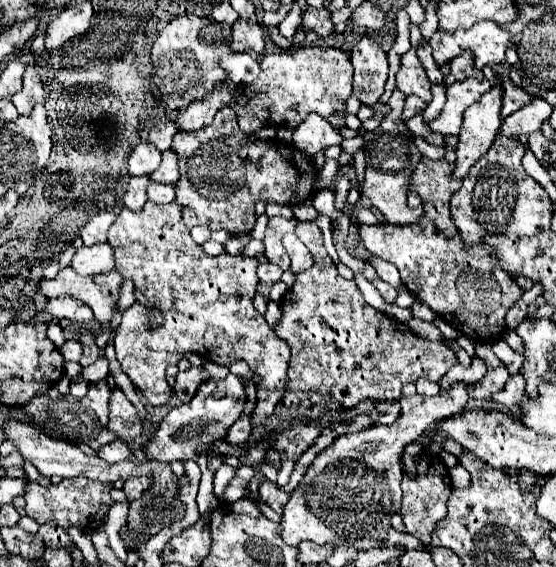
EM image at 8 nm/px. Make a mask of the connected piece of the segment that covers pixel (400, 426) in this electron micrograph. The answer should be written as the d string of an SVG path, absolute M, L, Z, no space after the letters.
M459 381L459 383L453 383L449 389L441 389L435 397L423 397L423 395L405 397L405 409L401 411L399 419L397 419L393 425L373 425L373 427L369 427L369 429L365 429L365 431L359 431L359 433L347 433L347 435L337 437L327 449L323 449L323 451L315 457L315 461L307 467L307 471L305 471L301 483L297 485L297 489L291 493L291 497L289 497L287 505L285 505L285 509L283 509L283 515L281 515L281 529L283 529L283 531L281 531L281 537L283 537L283 541L285 541L287 545L295 545L295 547L297 547L301 541L313 541L313 543L319 543L319 545L323 545L323 543L333 543L333 545L337 545L337 547L341 547L341 545L353 545L353 547L359 549L359 551L367 551L367 549L381 547L381 539L385 539L385 527L391 525L391 521L389 521L391 515L397 513L399 507L401 507L401 487L399 487L399 483L401 483L401 479L403 479L401 455L403 455L405 445L411 443L411 441L417 441L417 439L419 439L433 423L437 423L439 419L447 419L449 415L461 413L461 411L465 409L465 403L471 399L471 395L469 395L471 387L473 387L473 383Z

